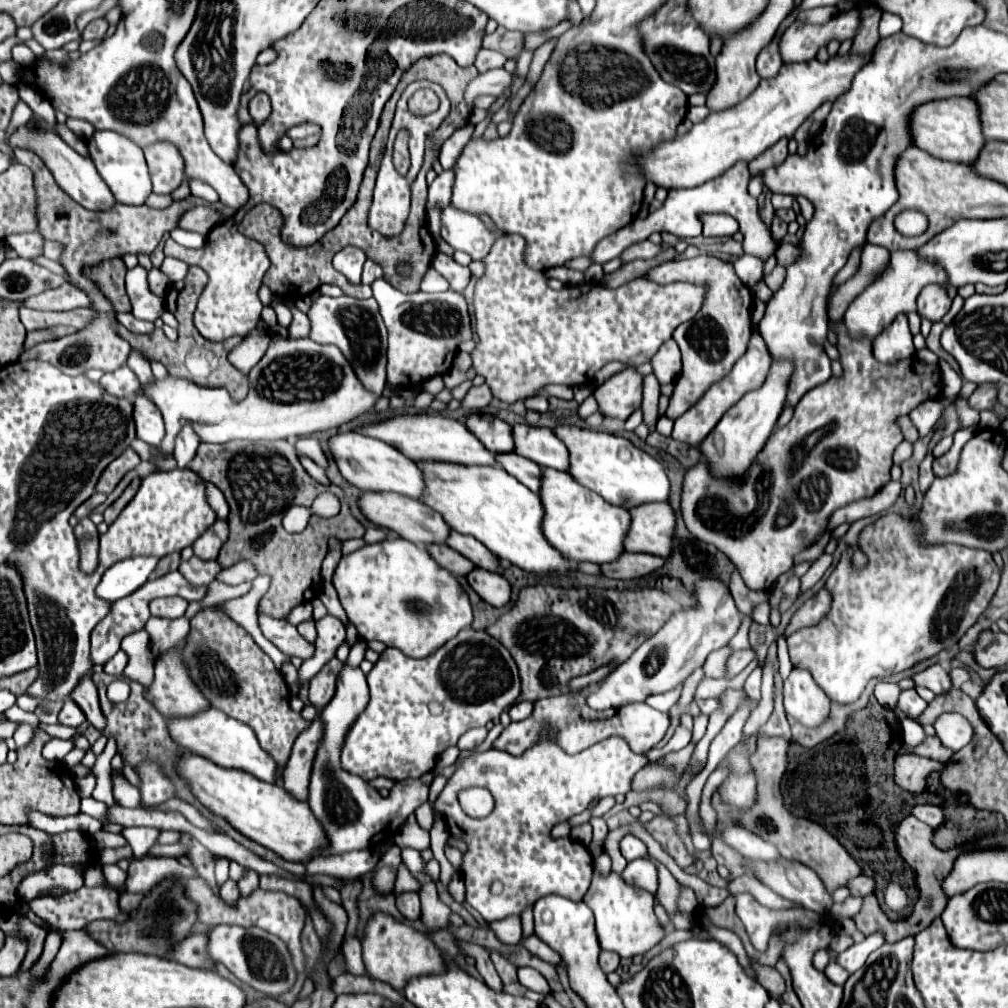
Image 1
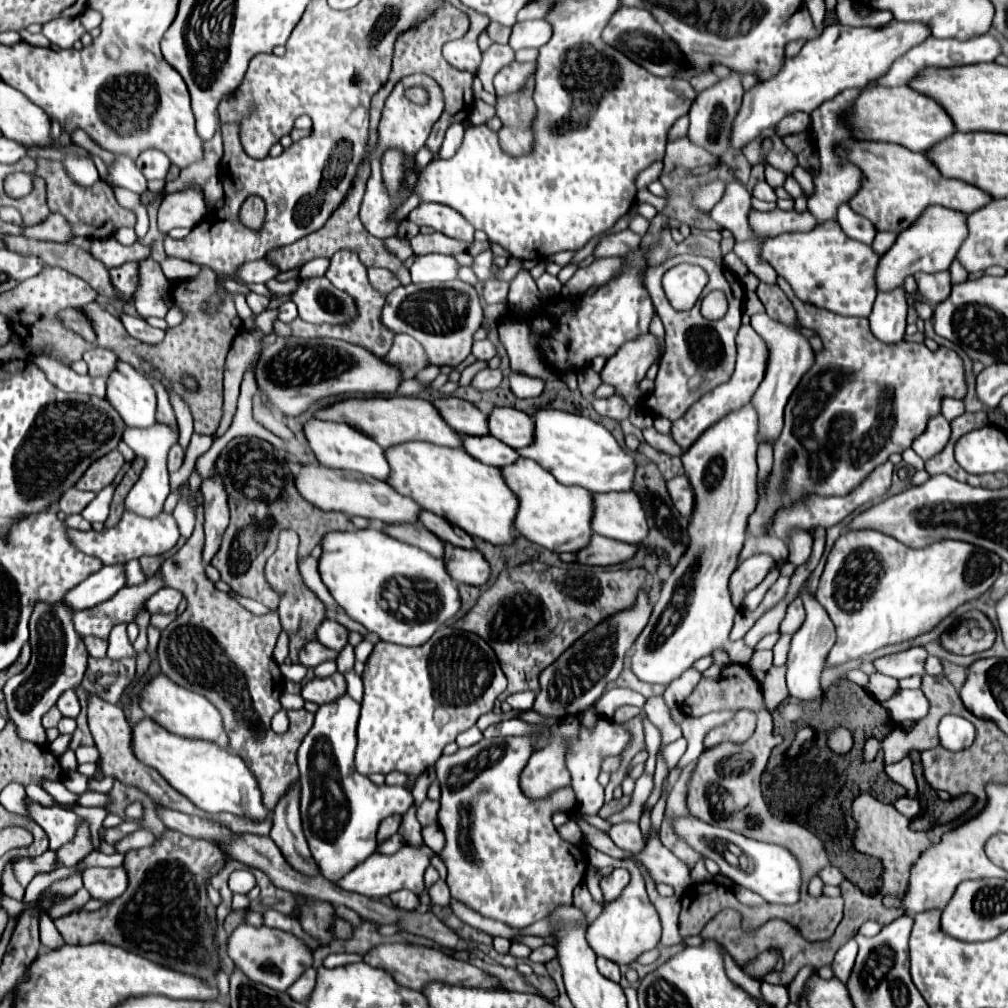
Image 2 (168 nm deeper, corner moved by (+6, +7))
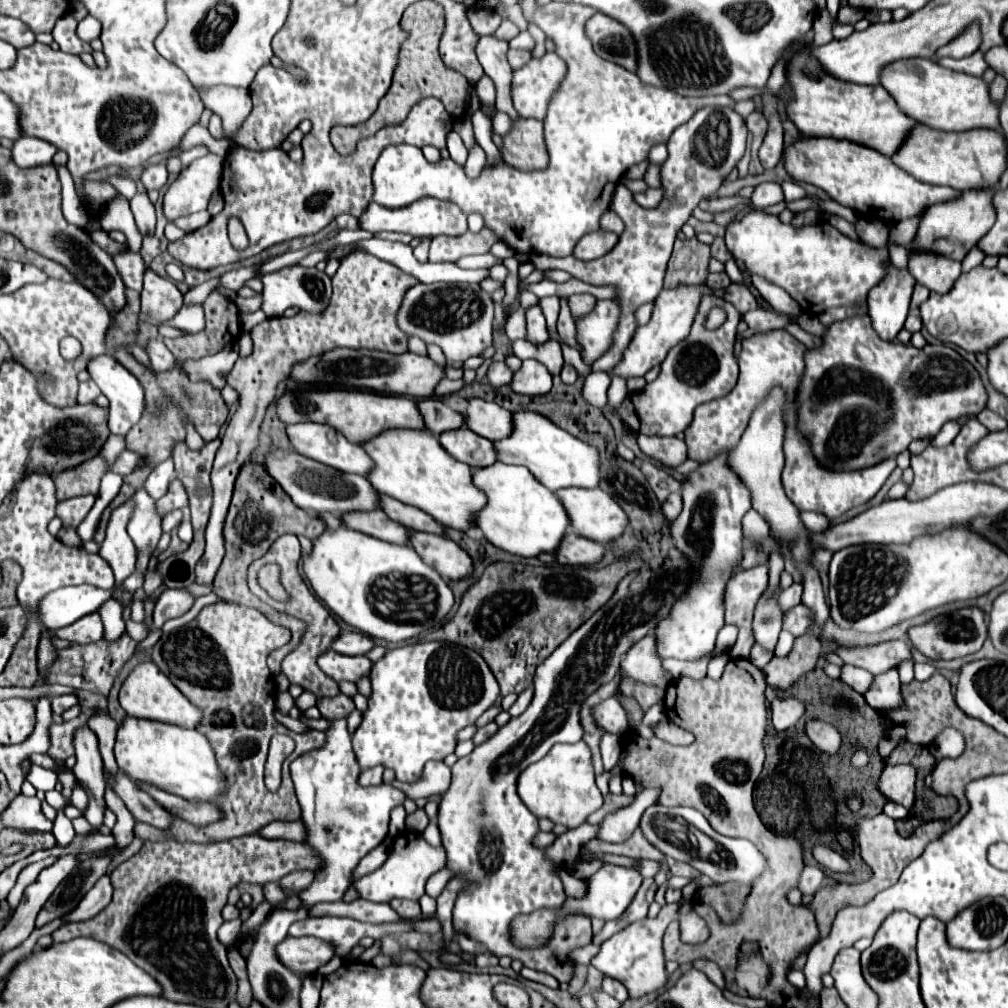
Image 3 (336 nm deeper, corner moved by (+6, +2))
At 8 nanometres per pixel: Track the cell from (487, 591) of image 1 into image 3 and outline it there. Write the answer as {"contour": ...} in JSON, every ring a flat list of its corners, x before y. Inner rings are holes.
{"contour":[[411,532,409,546,415,548,415,552,421,556,425,564,435,568,441,576,449,580,461,580,473,572,473,562,469,554,445,536]]}

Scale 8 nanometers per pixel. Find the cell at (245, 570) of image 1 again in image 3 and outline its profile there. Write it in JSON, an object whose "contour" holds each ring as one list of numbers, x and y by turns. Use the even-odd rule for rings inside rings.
{"contour":[[163,590,159,600,155,602,153,612,153,628,161,628,167,620,183,616,193,606,195,598,185,590]]}

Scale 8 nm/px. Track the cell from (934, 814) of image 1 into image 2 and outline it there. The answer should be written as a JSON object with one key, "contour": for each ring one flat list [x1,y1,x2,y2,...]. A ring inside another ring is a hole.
{"contour":[[901,797,901,799,897,799,895,801,895,809,899,811,899,813,903,813,905,817,915,817,919,811,921,811,921,805,919,805,919,801,917,799,911,799,911,797]]}

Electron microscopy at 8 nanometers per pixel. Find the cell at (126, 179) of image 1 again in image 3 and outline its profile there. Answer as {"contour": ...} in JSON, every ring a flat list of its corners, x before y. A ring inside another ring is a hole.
{"contour":[[135,194,135,198,131,200,131,210,135,216,135,224,141,232,141,236,153,234,155,232,155,208,151,204,151,200,147,198,147,194]]}

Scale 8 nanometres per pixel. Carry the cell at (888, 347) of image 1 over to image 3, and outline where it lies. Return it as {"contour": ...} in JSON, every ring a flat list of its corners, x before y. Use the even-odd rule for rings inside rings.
{"contour":[[887,264,887,276,867,294,873,328,883,340,895,340,909,312,915,278,907,268]]}

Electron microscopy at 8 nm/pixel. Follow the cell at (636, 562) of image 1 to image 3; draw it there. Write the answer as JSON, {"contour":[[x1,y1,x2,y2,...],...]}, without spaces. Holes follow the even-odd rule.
{"contour":[[567,532,567,536,563,536,563,544,559,544,559,552,555,552,555,560,561,564,595,564,601,556,601,544,577,536,575,532]]}

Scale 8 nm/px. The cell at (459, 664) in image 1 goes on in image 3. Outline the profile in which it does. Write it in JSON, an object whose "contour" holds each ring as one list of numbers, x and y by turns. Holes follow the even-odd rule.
{"contour":[[423,642,389,650,371,670,373,694,369,698,369,710,363,716,361,726,353,734,353,752,363,770,383,764,393,768,399,782,413,784,421,778,423,766,429,760,443,760,455,750,455,734,475,724,475,720,489,708,499,696,499,684,489,670,487,662,469,648,451,642]]}

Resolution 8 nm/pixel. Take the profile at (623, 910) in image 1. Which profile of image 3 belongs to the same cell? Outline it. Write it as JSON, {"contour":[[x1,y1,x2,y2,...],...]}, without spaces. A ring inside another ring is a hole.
{"contour":[[680,900,678,903,667,904,657,918,643,918,625,930,611,936,603,942,601,952,591,960,591,964,601,970,605,976,621,980,629,990,629,998,641,998,649,992,655,992,667,984,667,970,665,969,665,956,663,953,663,935,669,922,682,920,682,934,688,933,687,944,703,943,707,940,707,924,703,918,695,913,690,901]]}

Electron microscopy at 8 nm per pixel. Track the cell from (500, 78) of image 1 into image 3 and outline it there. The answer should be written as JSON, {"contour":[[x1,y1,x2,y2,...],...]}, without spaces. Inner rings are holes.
{"contour":[[547,52,545,56,515,70,511,98,517,112,525,118,543,122,547,116,547,104,559,90,559,82,563,82,565,74,567,64,563,64,555,52]]}

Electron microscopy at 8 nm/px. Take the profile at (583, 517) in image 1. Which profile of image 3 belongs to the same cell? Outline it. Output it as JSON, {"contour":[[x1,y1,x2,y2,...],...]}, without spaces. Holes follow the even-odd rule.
{"contour":[[495,462,487,468,473,468,471,480,487,496,487,504,473,516,473,526,483,532,489,544,525,558,557,550,569,528,569,516,559,498,539,484,527,468]]}

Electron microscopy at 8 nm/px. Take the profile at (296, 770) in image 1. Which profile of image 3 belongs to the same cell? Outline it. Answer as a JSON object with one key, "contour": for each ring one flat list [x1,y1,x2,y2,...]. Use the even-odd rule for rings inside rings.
{"contour":[[293,872,293,874,287,874,283,880,281,880,281,888,285,892,299,892,299,890,305,890,307,884,311,884,313,880,313,872]]}

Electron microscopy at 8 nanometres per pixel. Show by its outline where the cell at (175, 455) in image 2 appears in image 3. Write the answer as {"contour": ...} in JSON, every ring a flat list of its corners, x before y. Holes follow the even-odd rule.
{"contour":[[165,460,165,462,161,462,161,464,157,464,153,470,151,470,151,474,147,476,147,480,145,480,145,490,147,490,147,494,151,496,151,498,161,498,161,496,165,496,165,492,167,492,167,488,169,488,169,482,175,478,175,470,173,470,173,460]]}

